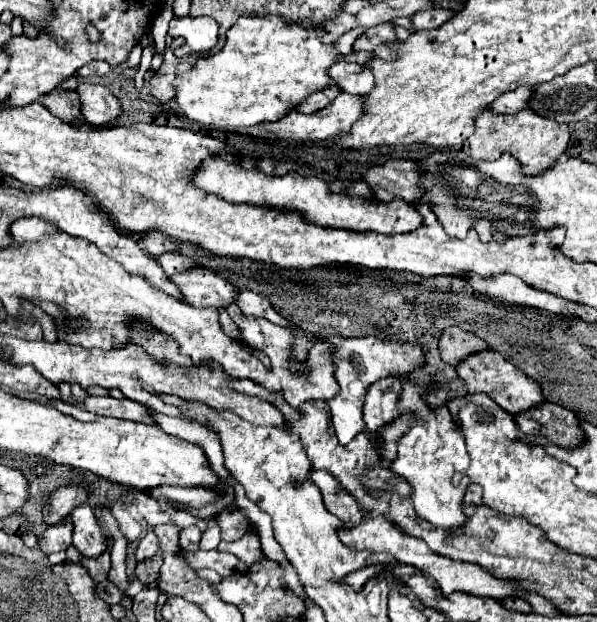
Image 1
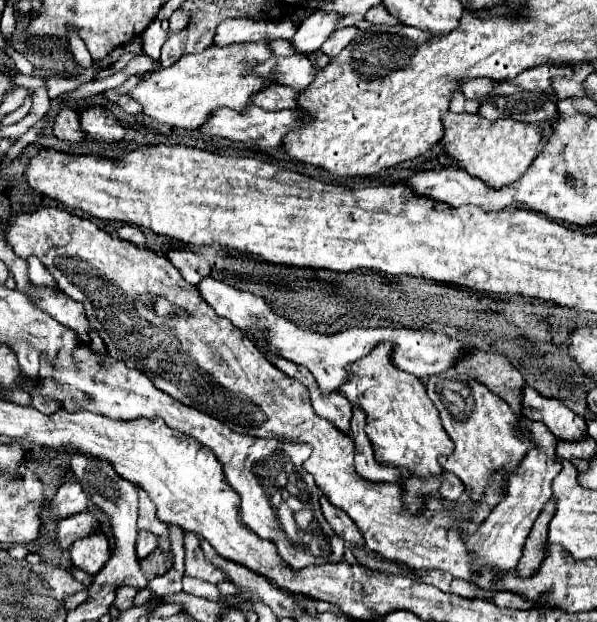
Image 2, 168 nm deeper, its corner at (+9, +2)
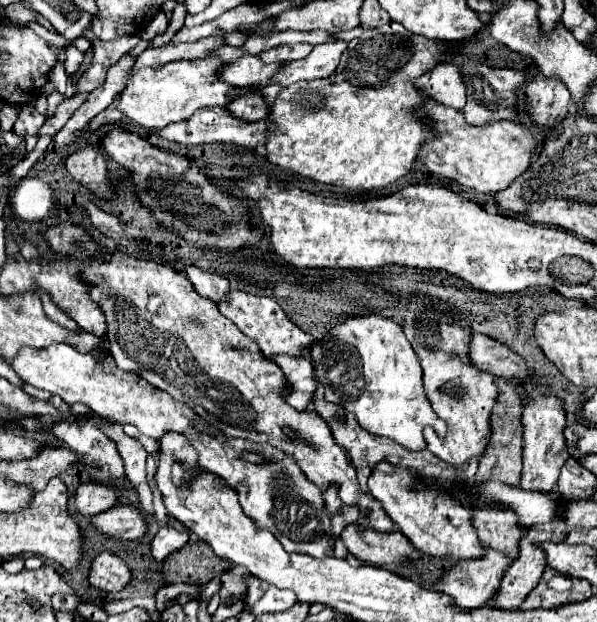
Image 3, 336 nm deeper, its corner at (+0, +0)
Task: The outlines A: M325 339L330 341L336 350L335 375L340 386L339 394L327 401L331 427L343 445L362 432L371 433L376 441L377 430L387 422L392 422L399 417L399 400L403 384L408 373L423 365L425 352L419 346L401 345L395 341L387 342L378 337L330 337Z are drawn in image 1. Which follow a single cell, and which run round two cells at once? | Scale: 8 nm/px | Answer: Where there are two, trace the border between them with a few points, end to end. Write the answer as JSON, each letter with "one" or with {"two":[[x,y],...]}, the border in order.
{"A":{"two":[[405,378],[401,374],[386,374],[367,388],[362,406],[363,420],[367,431]]}}

